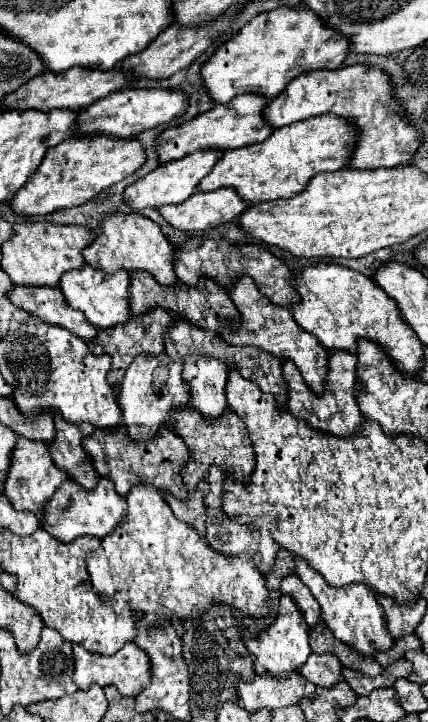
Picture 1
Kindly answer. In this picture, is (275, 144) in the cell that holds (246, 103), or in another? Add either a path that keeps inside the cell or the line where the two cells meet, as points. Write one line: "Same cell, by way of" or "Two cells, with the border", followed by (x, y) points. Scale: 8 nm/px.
Two cells, with the border (223, 151), (236, 150), (237, 148), (243, 148), (243, 146), (263, 142), (273, 133), (274, 129)

